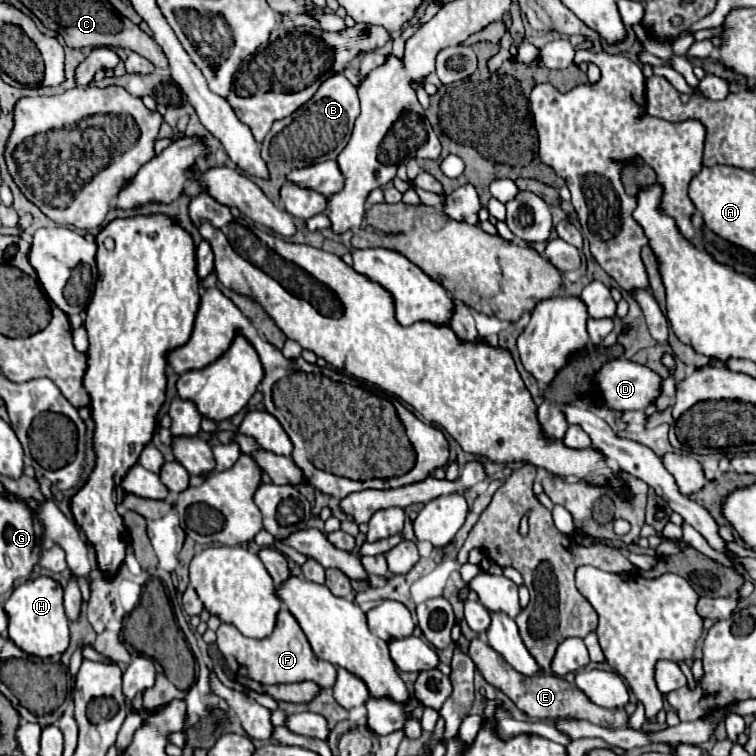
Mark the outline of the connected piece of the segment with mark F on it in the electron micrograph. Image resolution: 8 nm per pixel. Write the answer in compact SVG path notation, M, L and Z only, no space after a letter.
M288 608L280 610L274 632L264 640L246 638L232 624L220 624L216 634L218 634L216 644L218 644L226 664L230 666L230 670L236 674L242 674L240 670L244 670L244 674L248 678L252 678L260 684L276 684L276 682L284 684L284 682L312 680L320 688L332 688L332 684L336 682L336 668L330 662L314 656L314 652L308 644L308 638L304 636L298 620L288 612Z

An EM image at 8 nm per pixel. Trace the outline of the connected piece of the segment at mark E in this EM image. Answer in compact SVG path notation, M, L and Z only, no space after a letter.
M474 638L470 642L470 648L468 648L468 656L474 660L476 668L480 670L480 674L484 676L484 680L488 684L492 684L494 688L502 690L524 714L532 716L532 718L538 718L538 720L546 720L546 718L584 718L588 722L594 722L598 726L604 726L604 728L622 728L626 722L628 722L628 714L624 716L624 710L622 708L616 708L616 710L606 710L602 706L596 706L594 702L590 702L590 698L576 686L576 684L570 684L568 680L564 678L558 678L558 676L534 676L534 678L528 678L528 676L520 676L494 648L488 646L486 640L482 638Z

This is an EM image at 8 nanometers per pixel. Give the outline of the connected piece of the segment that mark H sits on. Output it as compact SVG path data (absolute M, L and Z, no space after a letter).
M48 576L28 580L18 586L6 600L4 610L8 614L10 640L30 656L52 658L68 648L68 618L62 604L62 586Z

